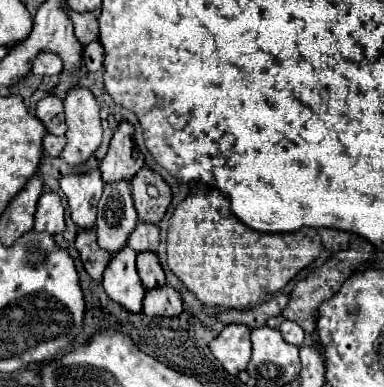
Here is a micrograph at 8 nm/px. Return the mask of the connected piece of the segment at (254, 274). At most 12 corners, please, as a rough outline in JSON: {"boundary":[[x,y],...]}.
{"boundary":[[216,190],[170,218],[167,265],[208,306],[246,308],[322,252],[314,228],[246,228]]}

